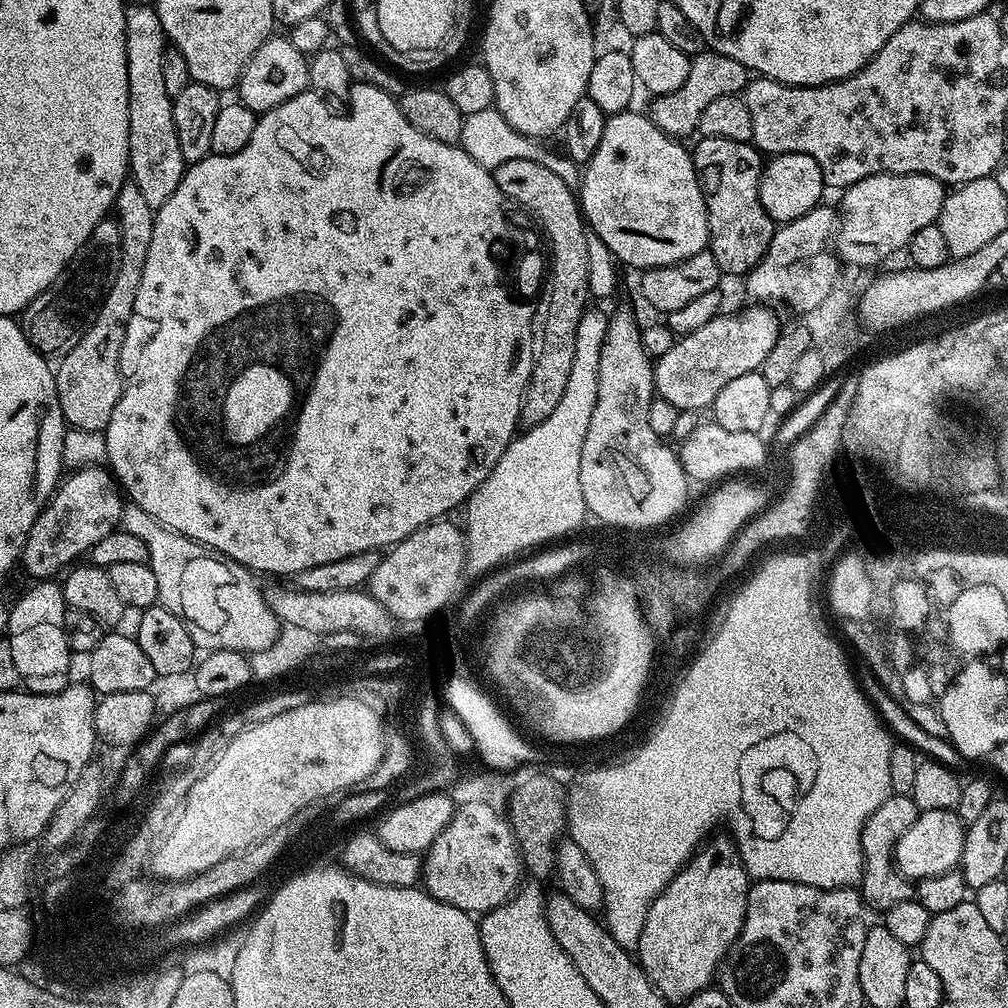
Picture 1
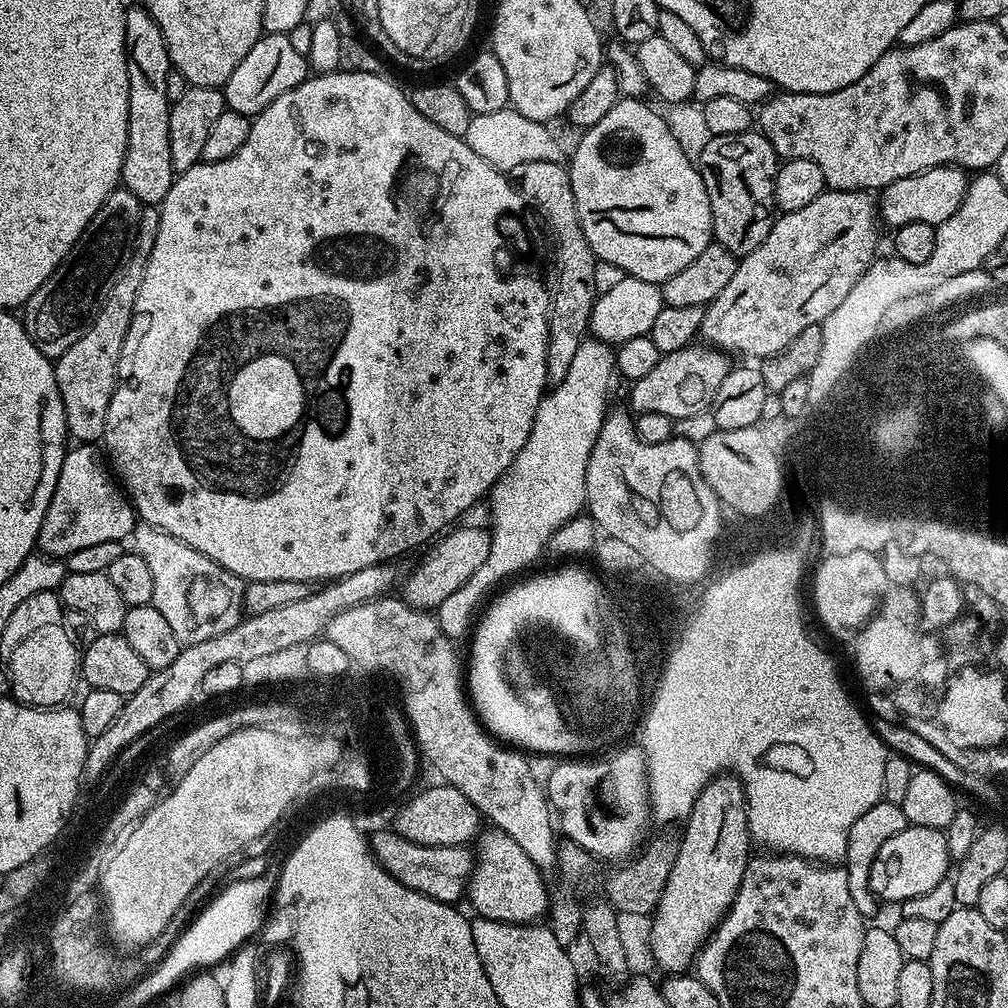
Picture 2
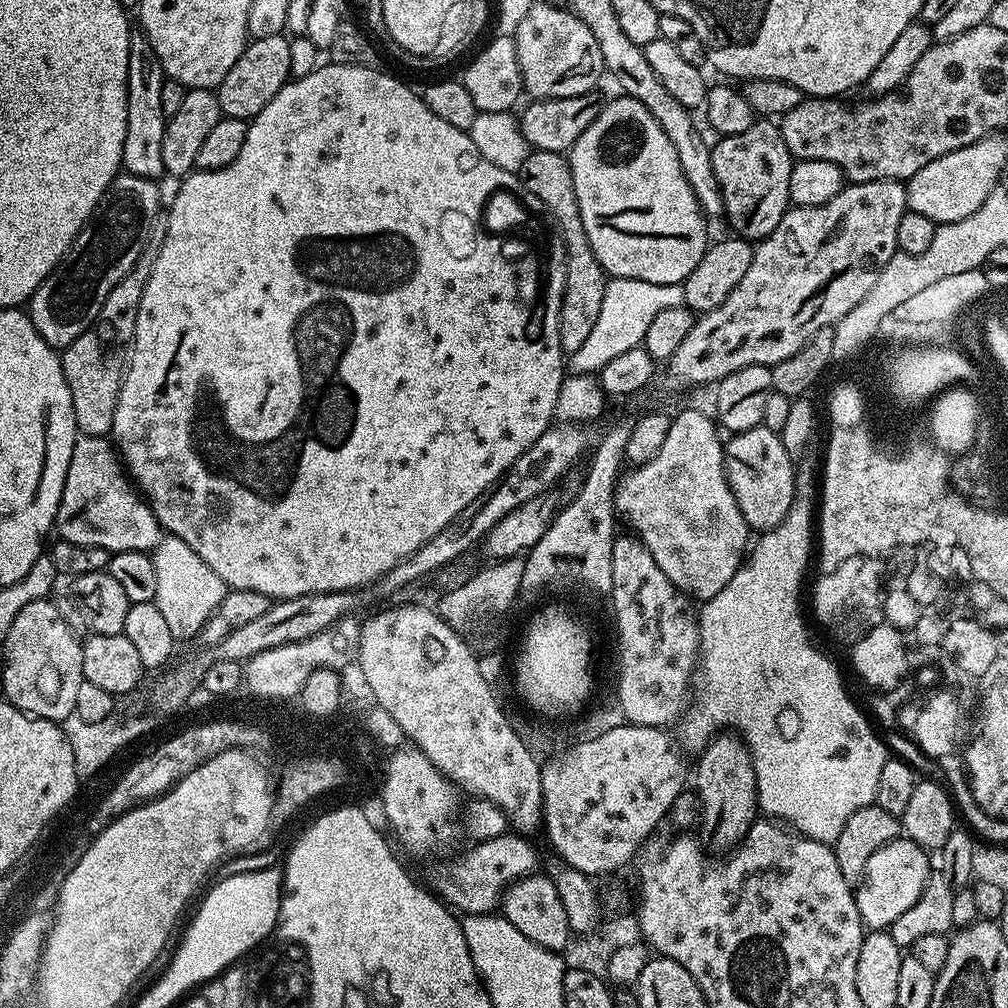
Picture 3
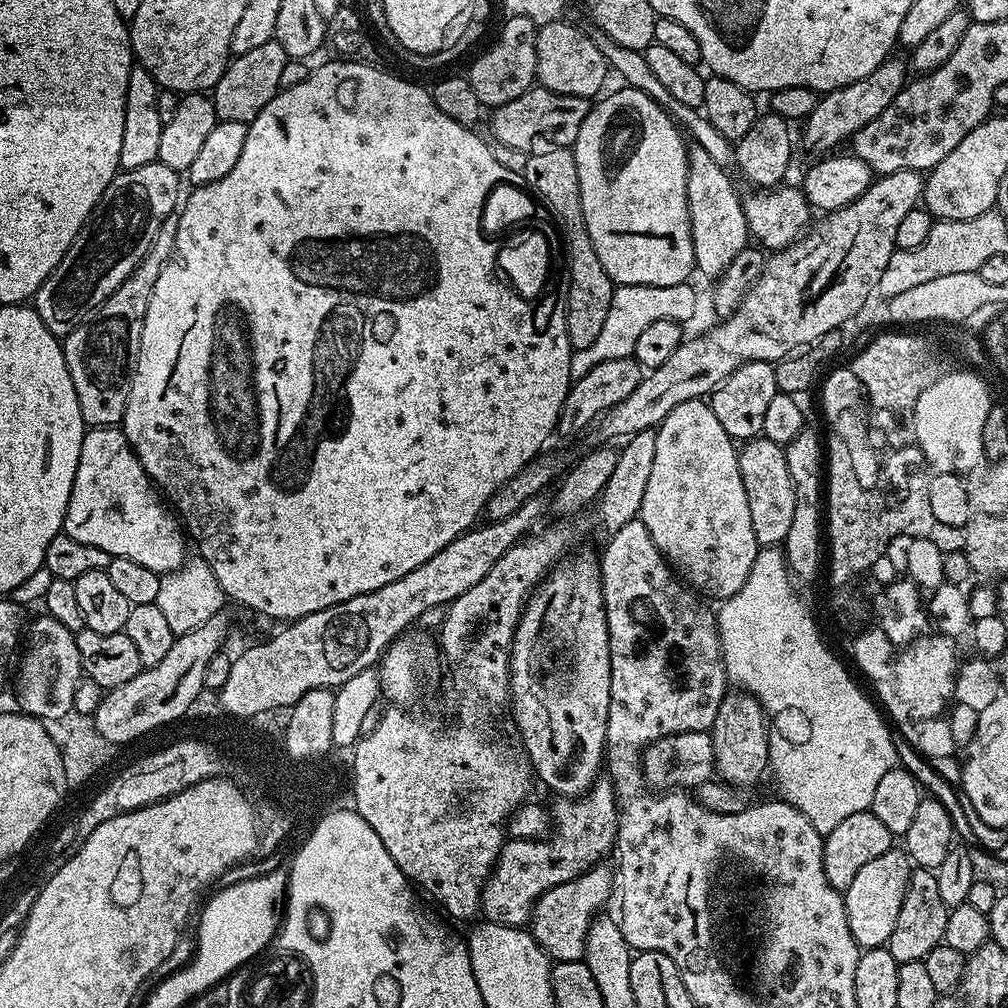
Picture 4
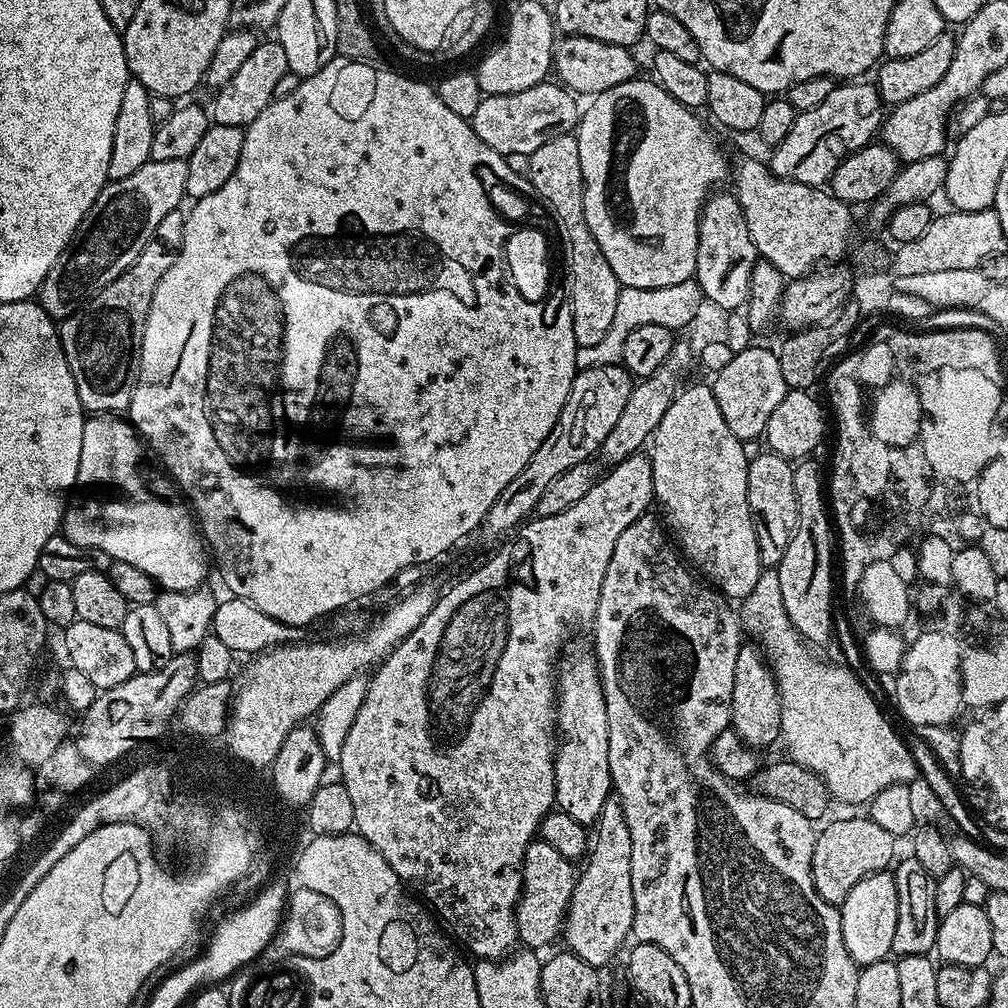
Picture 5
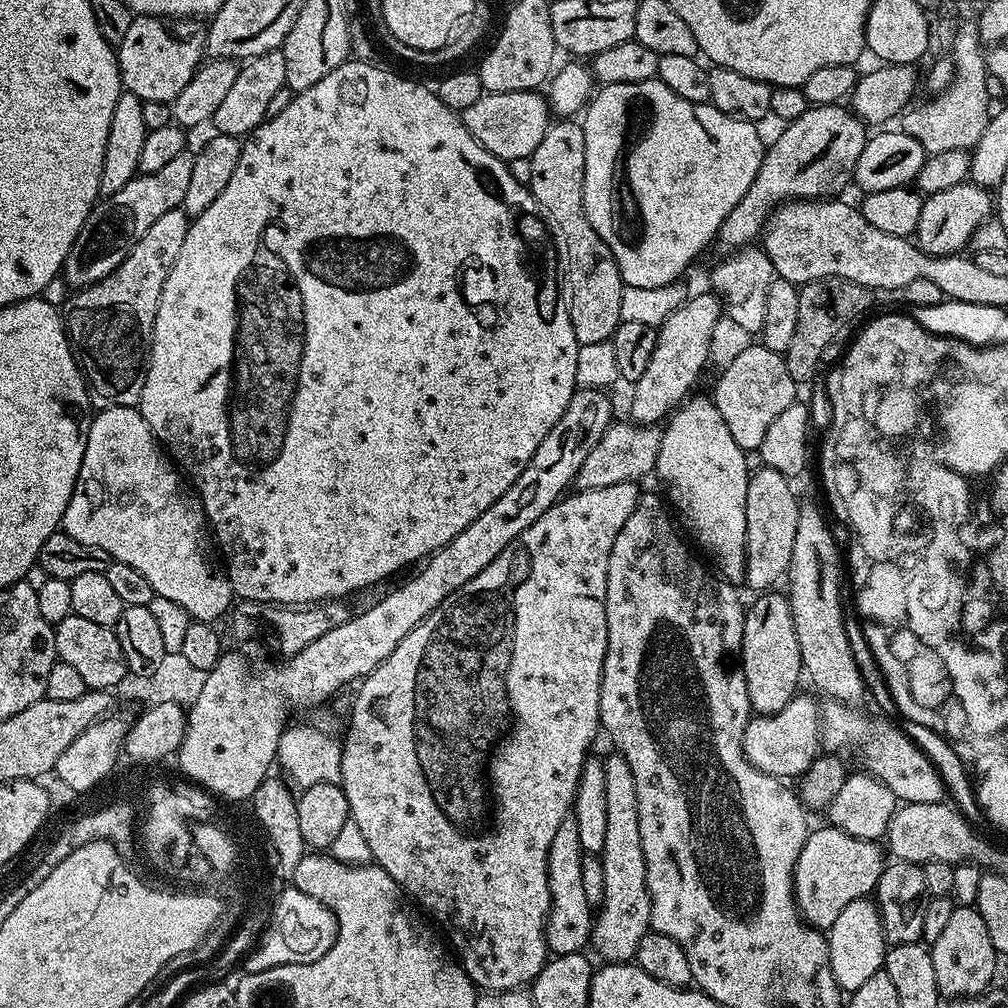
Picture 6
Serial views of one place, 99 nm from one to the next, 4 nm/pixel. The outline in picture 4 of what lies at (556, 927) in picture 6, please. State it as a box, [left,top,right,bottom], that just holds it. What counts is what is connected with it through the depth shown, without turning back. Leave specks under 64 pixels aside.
[480,779,620,928]

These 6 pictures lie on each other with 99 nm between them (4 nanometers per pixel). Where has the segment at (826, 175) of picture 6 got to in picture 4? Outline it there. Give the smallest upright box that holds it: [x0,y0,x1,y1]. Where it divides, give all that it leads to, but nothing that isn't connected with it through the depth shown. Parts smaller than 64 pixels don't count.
[803,58,910,154]

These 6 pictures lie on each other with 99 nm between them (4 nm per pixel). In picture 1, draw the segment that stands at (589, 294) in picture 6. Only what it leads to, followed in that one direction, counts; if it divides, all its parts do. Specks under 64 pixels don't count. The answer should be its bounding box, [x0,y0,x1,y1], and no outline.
[494,158,590,429]

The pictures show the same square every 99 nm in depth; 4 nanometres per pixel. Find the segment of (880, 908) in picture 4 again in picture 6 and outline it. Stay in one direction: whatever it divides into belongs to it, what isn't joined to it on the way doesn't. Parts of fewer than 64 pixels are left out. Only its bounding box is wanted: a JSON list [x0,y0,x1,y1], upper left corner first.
[826,899,886,994]

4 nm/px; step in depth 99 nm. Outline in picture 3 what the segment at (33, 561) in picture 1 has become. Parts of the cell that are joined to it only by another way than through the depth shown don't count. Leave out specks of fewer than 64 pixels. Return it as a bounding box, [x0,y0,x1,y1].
[54,436,162,554]

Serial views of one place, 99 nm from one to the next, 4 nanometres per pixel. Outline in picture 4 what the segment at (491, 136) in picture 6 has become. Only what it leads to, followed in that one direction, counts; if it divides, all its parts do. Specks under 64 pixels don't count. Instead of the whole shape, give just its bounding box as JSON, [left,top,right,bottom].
[492,86,590,153]

